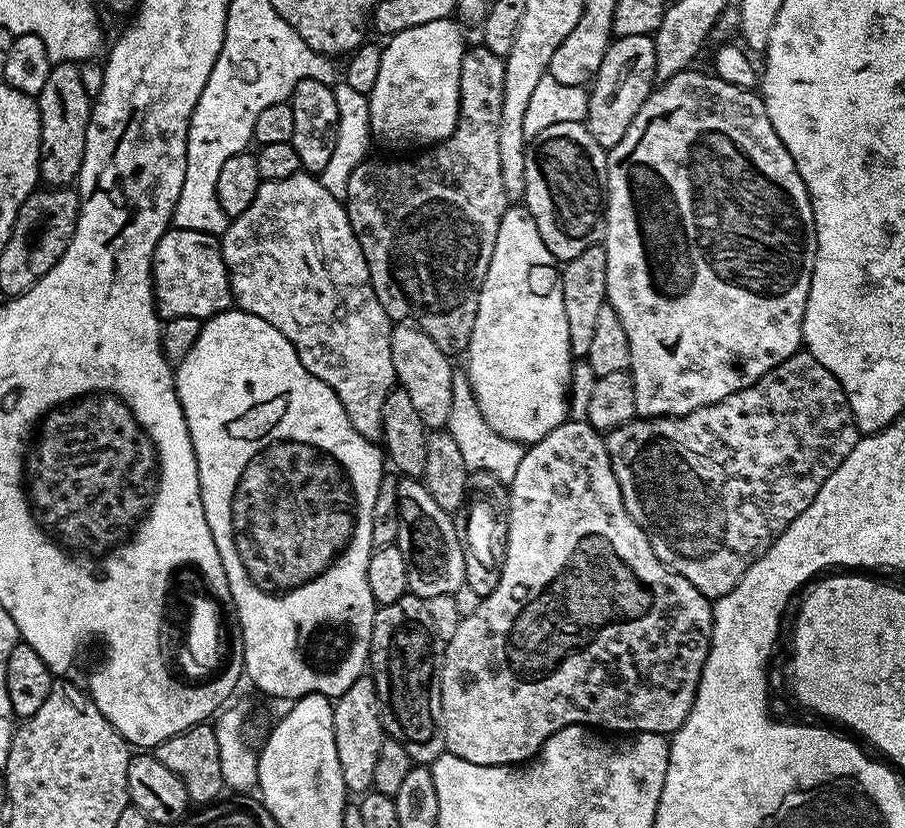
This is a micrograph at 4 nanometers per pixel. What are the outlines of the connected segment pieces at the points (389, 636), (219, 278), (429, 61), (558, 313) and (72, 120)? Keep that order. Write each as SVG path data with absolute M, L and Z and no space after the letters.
M406 595L398 602L377 607L372 627L372 641L368 651L370 675L378 694L378 710L385 733L397 740L410 754L413 765L431 766L444 751L444 731L440 725L440 682L438 679L438 656L432 653L434 633L430 622L428 602L418 596Z
M169 227L152 255L152 294L156 297L156 310L164 318L193 316L204 322L207 316L227 313L234 304L232 278L226 270L219 239L198 230Z
M455 19L435 20L434 22L426 22L422 26L414 26L407 28L401 32L397 32L391 37L382 48L382 66L378 66L378 82L374 82L374 92L368 96L370 102L370 126L372 127L373 137L377 141L385 140L388 144L409 144L412 150L423 150L433 144L437 144L439 140L444 140L454 130L454 126L458 122L458 106L460 105L460 71L462 70L462 58L466 51L466 43L464 44L464 36L460 33L461 25Z
M510 206L502 214L490 270L482 282L478 314L466 349L466 375L482 416L502 438L527 446L536 444L570 416L570 389L574 357L570 350L570 329L566 327L566 306L562 306L561 269L550 254L534 218L523 206Z
M75 63L53 64L46 86L38 97L40 106L40 180L50 188L66 188L77 183L86 150L86 126L92 100L84 76Z

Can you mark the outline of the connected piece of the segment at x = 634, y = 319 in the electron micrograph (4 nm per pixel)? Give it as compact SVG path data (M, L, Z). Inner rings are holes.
M689 70L674 74L674 78L663 81L659 86L653 87L651 94L642 102L638 114L634 114L634 122L630 122L630 130L622 134L622 142L618 142L613 148L607 149L608 154L608 186L606 189L606 223L604 225L604 239L602 241L606 250L606 290L608 291L607 303L622 318L622 326L626 329L626 338L630 338L630 371L634 382L634 398L636 399L636 416L647 418L650 416L685 416L702 406L710 406L714 402L722 402L730 394L758 382L762 374L774 370L786 358L790 358L795 352L801 351L804 331L804 311L806 310L806 298L810 294L810 278L816 261L816 227L814 226L814 214L812 203L808 197L808 186L802 182L802 174L798 174L798 166L794 166L794 158L790 158L790 150L782 146L782 138L774 130L770 118L766 114L763 95L757 94L751 88L739 88L730 82L723 80L721 76L704 72Z

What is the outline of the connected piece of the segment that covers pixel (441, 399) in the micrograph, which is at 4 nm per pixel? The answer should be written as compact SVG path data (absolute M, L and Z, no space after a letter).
M400 322L393 327L390 334L390 358L394 358L399 387L404 388L406 394L410 394L422 422L430 430L443 429L453 401L453 361L442 350L438 350L438 346L434 346L433 340L421 328L411 322Z

